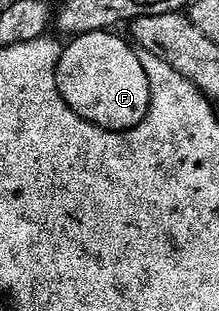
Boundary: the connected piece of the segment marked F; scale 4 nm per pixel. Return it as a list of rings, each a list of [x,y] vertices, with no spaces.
[[[116,31],[92,32],[82,36],[74,36],[62,47],[59,66],[57,67],[57,85],[59,94],[83,118],[95,128],[104,128],[106,132],[126,132],[129,128],[137,128],[147,118],[151,89],[148,86],[147,72],[137,57],[138,49],[128,39],[120,40]]]

